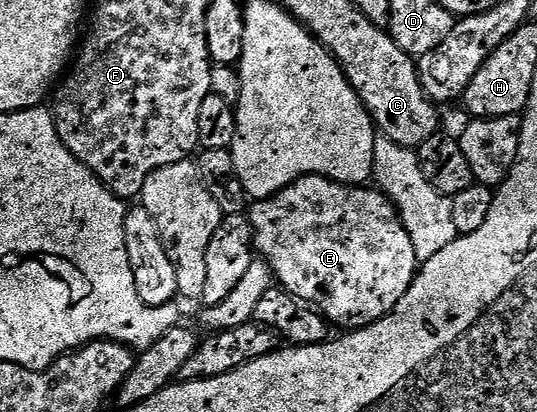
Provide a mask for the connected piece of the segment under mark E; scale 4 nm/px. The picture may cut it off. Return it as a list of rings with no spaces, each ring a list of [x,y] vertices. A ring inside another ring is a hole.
[[[301,176],[293,184],[287,185],[282,192],[276,192],[267,200],[258,200],[247,212],[251,226],[253,227],[253,247],[256,255],[268,264],[273,272],[274,281],[292,296],[298,296],[300,300],[306,300],[312,304],[334,329],[356,330],[366,328],[377,320],[383,319],[392,312],[399,298],[407,294],[413,277],[419,271],[419,261],[416,258],[415,249],[411,244],[411,236],[404,228],[404,222],[397,212],[396,206],[385,194],[373,186],[350,186],[340,184],[337,180],[329,180],[326,176]]]

